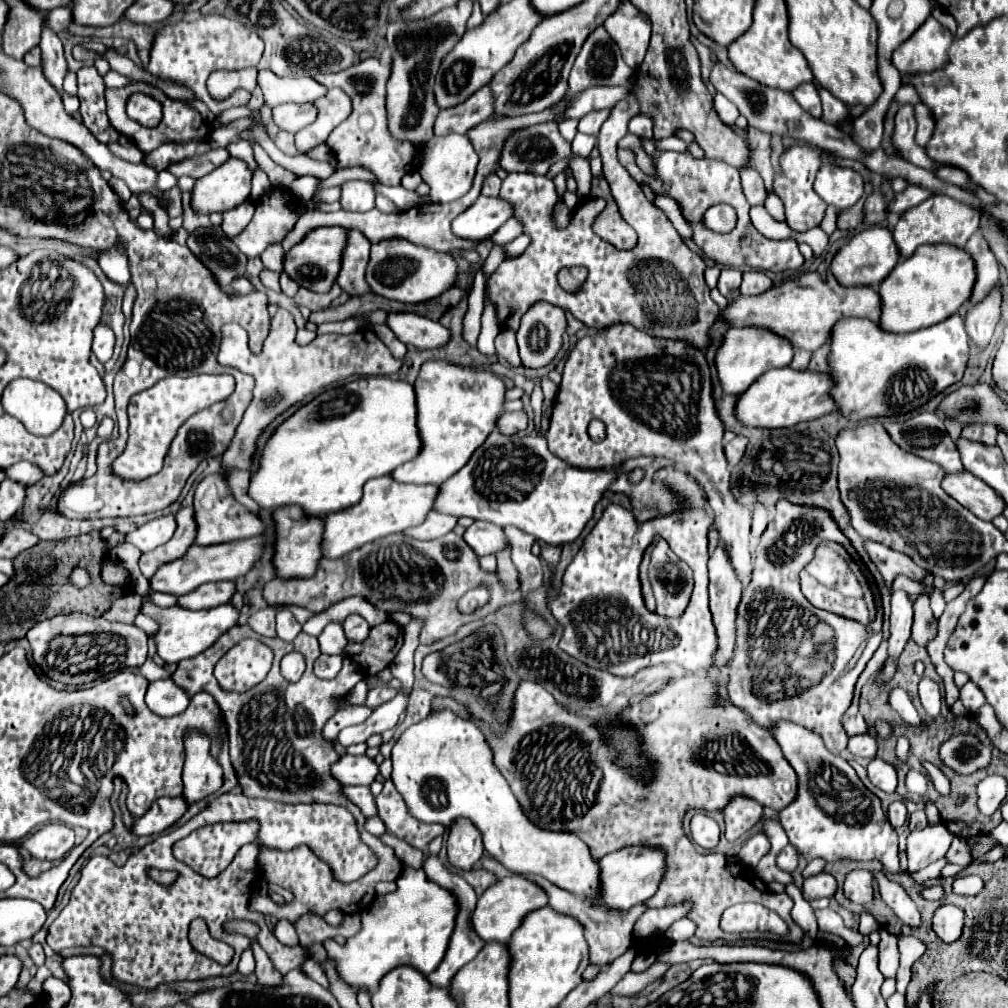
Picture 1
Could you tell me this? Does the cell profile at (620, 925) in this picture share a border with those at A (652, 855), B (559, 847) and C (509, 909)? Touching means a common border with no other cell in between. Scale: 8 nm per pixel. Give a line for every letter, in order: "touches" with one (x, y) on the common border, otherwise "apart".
A: touches (635, 904)
B: touches (571, 894)
C: touches (542, 888)

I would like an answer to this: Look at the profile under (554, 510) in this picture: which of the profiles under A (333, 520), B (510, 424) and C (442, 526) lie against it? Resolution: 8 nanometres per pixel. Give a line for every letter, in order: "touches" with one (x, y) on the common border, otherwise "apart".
A: touches (437, 498)
B: touches (509, 434)
C: touches (446, 513)

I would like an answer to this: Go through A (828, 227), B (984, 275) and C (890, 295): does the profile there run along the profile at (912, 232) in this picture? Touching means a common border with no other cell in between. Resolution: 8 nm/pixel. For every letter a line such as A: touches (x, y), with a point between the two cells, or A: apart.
A: apart
B: touches (969, 238)
C: touches (934, 243)

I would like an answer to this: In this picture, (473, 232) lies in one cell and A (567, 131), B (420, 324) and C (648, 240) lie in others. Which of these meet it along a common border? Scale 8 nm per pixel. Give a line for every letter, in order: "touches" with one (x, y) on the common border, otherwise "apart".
A: apart
B: apart
C: touches (508, 202)

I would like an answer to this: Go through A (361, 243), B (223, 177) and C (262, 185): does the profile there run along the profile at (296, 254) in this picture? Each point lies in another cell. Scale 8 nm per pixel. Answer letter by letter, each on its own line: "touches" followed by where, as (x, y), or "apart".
A: touches (342, 256)
B: apart
C: apart

